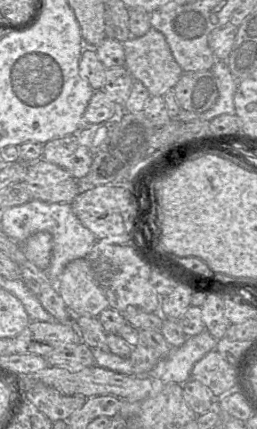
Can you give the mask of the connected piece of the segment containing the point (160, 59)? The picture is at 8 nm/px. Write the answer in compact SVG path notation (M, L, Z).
M151 28L141 37L123 42L124 67L140 81L151 96L163 96L183 75L162 33Z

